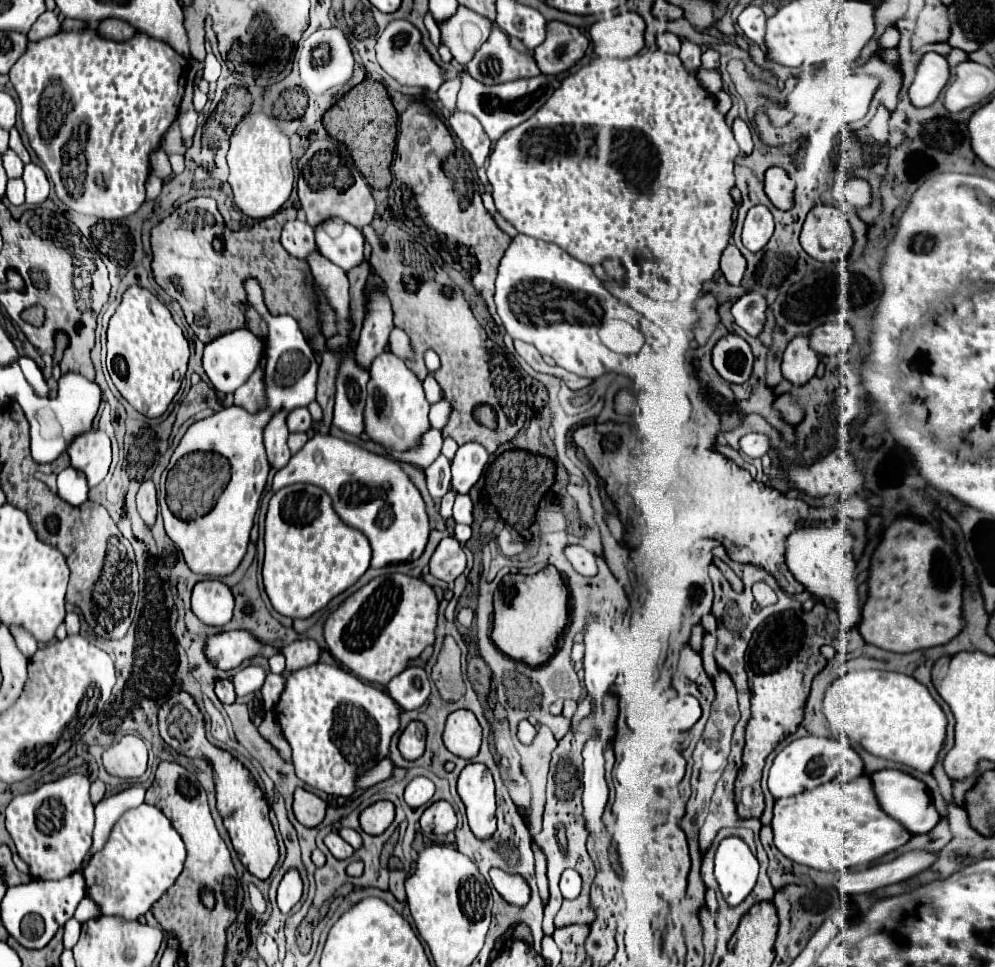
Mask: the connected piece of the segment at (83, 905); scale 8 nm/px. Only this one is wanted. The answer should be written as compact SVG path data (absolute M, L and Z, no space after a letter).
M82 898L82 902L78 904L78 922L86 922L88 918L96 918L98 914L98 906L94 906L94 902L90 902L90 898Z

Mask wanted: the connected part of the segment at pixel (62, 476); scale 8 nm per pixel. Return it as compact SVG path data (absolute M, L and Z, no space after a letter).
M64 468L58 474L58 496L72 506L80 506L88 498L86 476L74 468Z

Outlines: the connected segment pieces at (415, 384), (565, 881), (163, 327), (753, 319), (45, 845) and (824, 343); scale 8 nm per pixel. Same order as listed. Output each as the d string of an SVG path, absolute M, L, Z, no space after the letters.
M384 352L374 358L370 366L370 382L368 382L368 402L364 412L366 434L382 446L392 450L408 450L416 444L420 434L430 428L428 422L428 408L430 404L424 398L422 382L414 376L414 372L392 352Z
M566 868L562 872L562 878L560 878L560 890L562 890L562 896L568 898L568 900L574 900L578 898L580 890L582 890L582 878L576 870L572 868Z
M130 286L124 296L120 306L116 308L114 316L110 318L110 326L108 326L108 372L112 382L116 384L116 388L120 390L120 394L144 416L148 418L158 418L166 412L168 404L172 402L174 394L180 388L180 382L186 374L186 366L188 366L188 340L184 338L182 330L176 326L176 322L172 320L170 310L146 288L142 286Z
M748 292L734 302L732 316L736 318L736 324L742 330L746 330L750 336L758 336L766 320L766 306L766 298L760 292Z
M68 774L56 782L42 784L34 792L18 794L6 808L6 830L10 832L16 852L30 866L30 874L40 880L60 880L72 874L92 846L92 828L94 828L94 804L88 796L90 780L84 774Z
M832 322L818 326L810 334L810 346L822 356L836 356L840 352L850 350L852 344L854 344L854 332L850 326L844 328L844 340L840 338L836 324L832 324Z

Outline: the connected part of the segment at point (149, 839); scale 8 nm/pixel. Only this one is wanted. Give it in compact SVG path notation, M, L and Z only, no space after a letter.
M140 804L116 822L106 846L86 866L86 896L102 908L102 914L138 920L176 882L184 860L184 842L170 820L156 806Z

